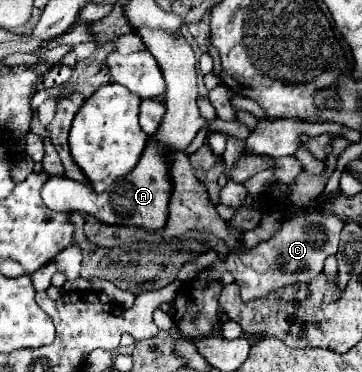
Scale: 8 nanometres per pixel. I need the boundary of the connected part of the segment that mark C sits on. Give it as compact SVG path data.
M302 211L286 221L282 221L280 229L272 233L270 239L260 241L256 247L246 249L242 241L238 241L240 249L234 249L228 253L224 261L215 261L211 265L213 279L220 279L224 272L232 271L236 277L236 283L242 291L242 301L252 301L256 297L264 297L280 287L292 285L292 283L308 283L312 281L322 269L324 259L328 255L334 255L338 249L338 237L344 223L336 215L324 215L318 211Z

